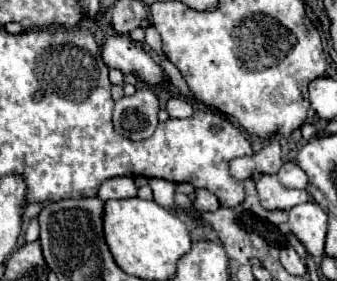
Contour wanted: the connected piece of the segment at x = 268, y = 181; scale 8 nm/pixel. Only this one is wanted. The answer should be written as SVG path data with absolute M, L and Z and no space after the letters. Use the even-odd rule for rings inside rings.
M261 176L255 182L259 202L267 210L289 210L301 202L307 202L305 190L287 190L279 184L277 176Z

